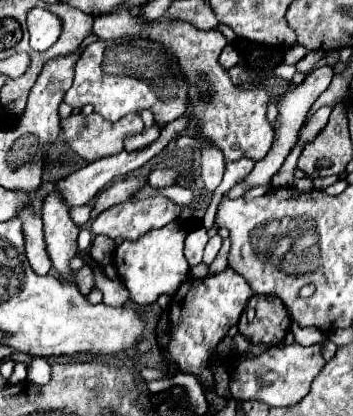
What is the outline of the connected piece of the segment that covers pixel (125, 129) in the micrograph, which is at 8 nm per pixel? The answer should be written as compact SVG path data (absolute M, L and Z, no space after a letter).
M72 113L70 117L62 119L60 125L62 125L62 131L64 131L64 143L68 145L68 149L72 149L84 161L96 161L96 159L120 153L124 149L124 137L144 129L144 123L138 115L126 115L120 121L111 123L98 113L92 113L92 115Z

